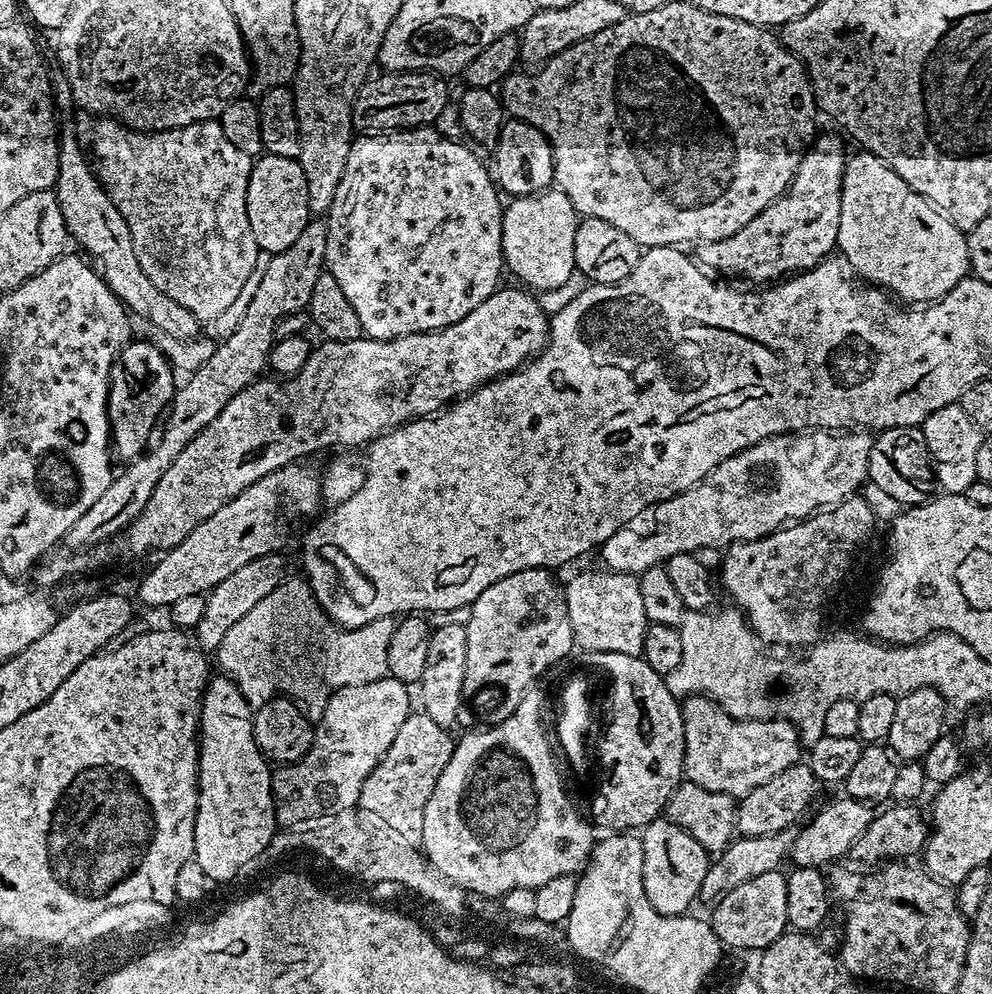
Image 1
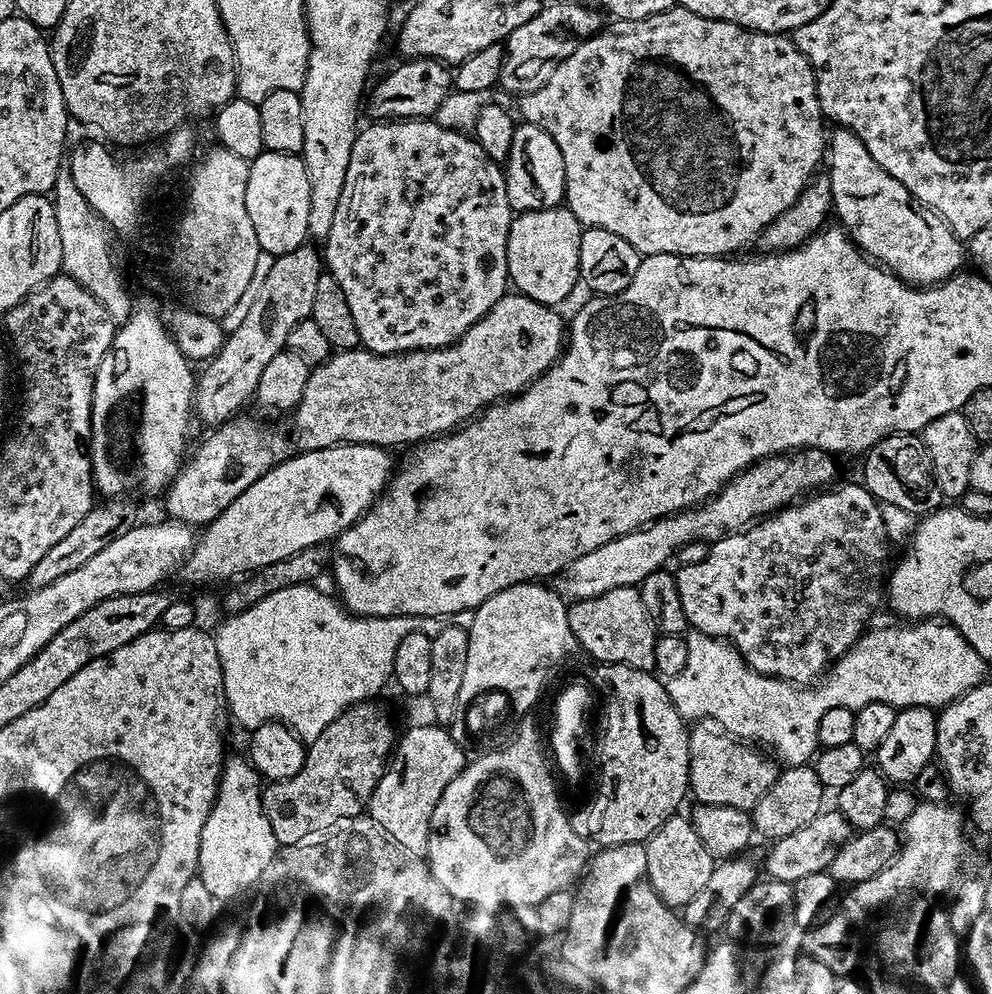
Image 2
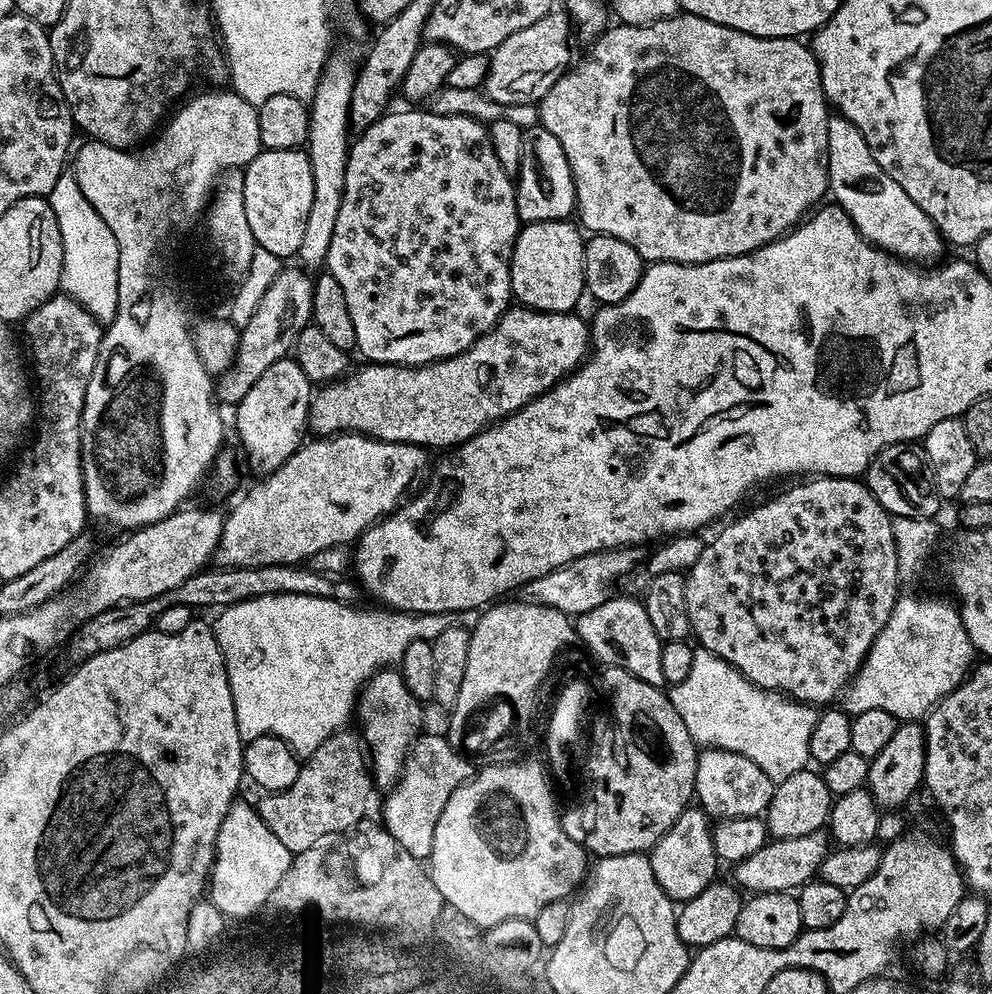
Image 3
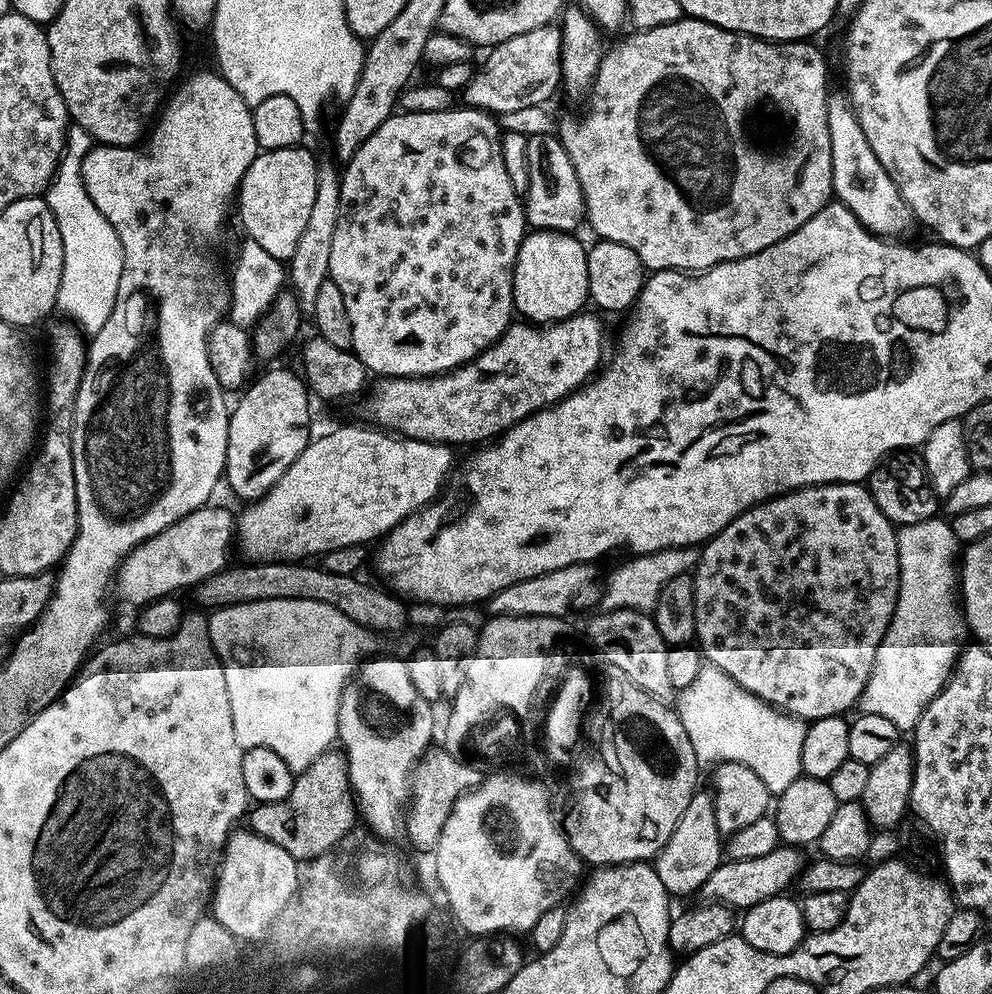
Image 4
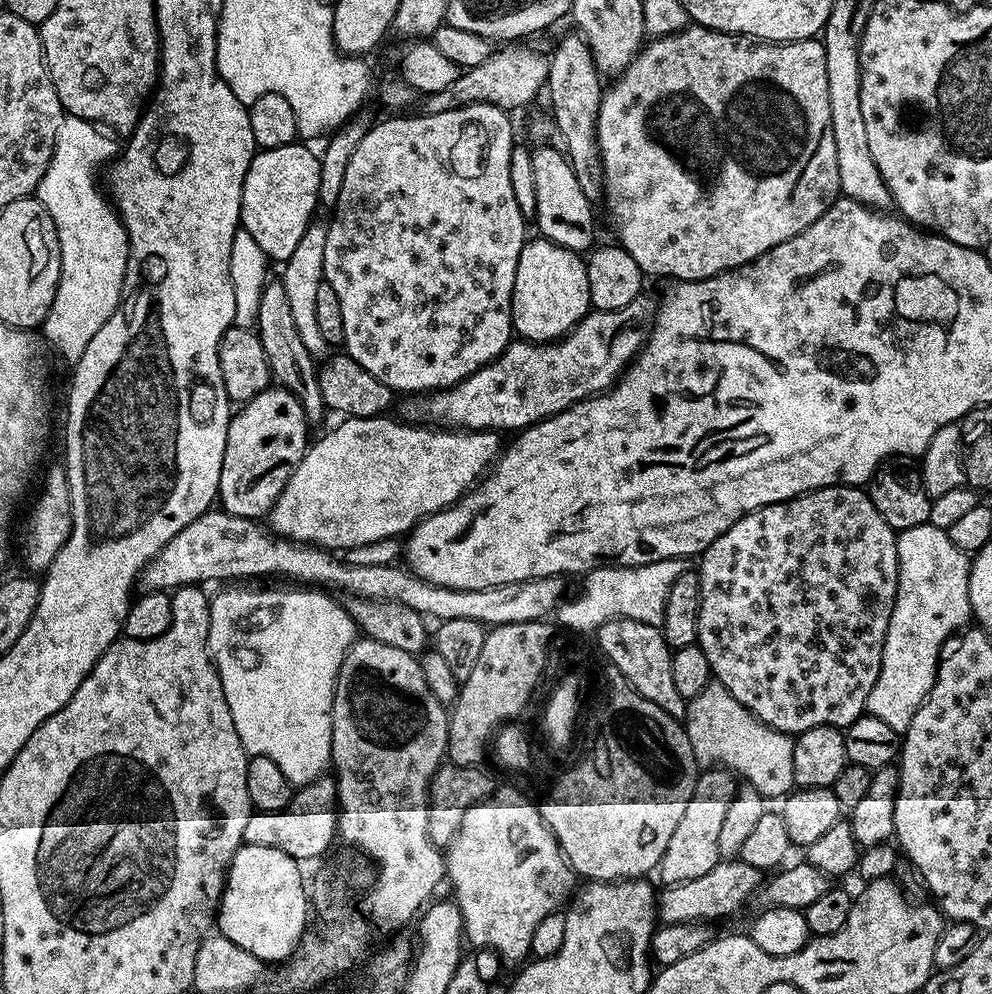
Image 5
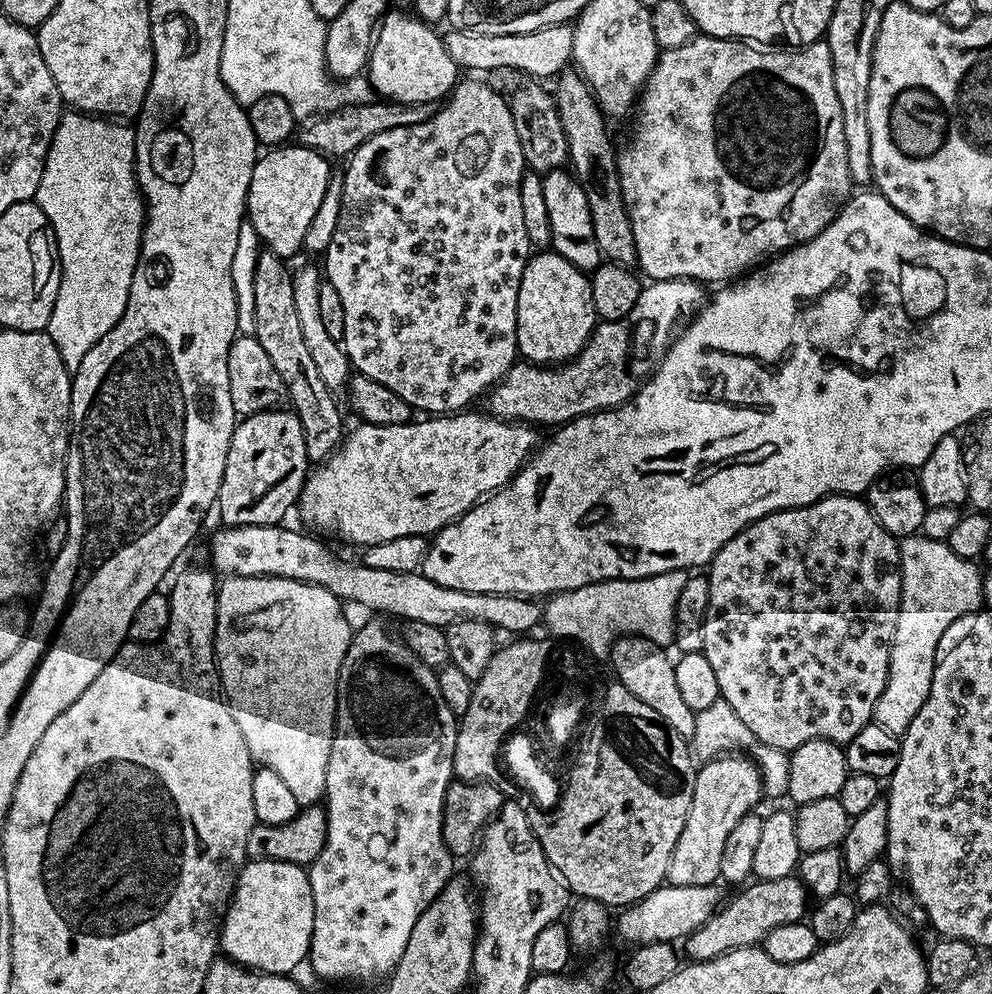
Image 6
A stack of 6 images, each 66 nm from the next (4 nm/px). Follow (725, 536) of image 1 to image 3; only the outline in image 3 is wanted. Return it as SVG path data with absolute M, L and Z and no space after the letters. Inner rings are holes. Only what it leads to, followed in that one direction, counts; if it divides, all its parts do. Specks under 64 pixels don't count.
M635 547L610 548L607 552L591 552L577 560L571 560L566 566L555 568L550 574L542 574L542 578L534 578L523 585L523 599L531 600L533 604L557 608L566 613L569 618L579 618L590 610L602 606L602 602L611 600L616 583L627 572L632 572L639 562L640 556Z

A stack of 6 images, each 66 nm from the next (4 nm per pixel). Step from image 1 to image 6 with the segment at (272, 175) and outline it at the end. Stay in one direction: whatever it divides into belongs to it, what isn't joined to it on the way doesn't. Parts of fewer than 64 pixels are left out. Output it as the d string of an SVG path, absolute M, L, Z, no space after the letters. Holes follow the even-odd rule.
M276 146L257 159L254 166L254 174L250 178L250 190L248 191L248 207L246 209L246 220L254 226L256 237L260 239L261 245L267 251L278 254L285 258L291 258L297 251L304 247L306 230L310 226L310 221L314 214L318 214L318 205L326 195L326 186L330 169L329 161L319 152L312 148L303 146Z

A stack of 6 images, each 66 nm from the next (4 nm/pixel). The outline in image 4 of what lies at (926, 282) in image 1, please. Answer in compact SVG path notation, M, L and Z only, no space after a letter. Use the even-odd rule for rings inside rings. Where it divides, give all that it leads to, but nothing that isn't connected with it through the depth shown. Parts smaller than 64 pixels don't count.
M833 91L828 97L826 126L830 126L830 150L832 151L832 191L839 203L845 204L862 222L862 226L875 236L904 238L914 225L910 206L902 198L898 186L886 174L878 154L870 150L862 125L854 114L847 95L843 91Z

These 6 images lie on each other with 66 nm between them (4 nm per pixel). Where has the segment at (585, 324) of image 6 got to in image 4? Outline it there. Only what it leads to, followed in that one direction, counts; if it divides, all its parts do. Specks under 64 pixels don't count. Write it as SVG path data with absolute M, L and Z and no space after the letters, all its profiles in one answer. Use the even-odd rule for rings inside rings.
M532 230L520 243L512 271L512 302L525 321L537 326L557 324L577 315L589 303L588 253L576 238L564 232Z

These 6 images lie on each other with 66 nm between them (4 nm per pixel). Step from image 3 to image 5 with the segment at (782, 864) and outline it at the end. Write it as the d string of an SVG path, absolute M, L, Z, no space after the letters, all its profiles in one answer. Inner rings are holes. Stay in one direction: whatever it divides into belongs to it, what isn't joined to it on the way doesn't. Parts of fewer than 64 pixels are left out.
M734 858L729 862L716 864L702 878L694 878L675 886L665 887L658 896L658 916L667 924L695 924L713 922L723 916L732 916L748 899L757 895L761 887L761 869L747 864L745 860Z

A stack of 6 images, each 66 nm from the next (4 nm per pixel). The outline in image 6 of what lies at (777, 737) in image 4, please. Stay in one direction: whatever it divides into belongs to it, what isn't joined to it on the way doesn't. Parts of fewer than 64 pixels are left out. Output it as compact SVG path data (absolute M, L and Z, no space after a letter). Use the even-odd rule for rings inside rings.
M718 699L714 702L714 706L708 706L706 710L696 713L696 732L691 736L690 744L695 755L704 762L715 760L717 756L725 754L740 754L748 750L744 748L753 747L750 756L756 761L756 766L760 770L760 777L764 780L765 793L769 797L771 795L787 797L790 782L789 753L756 741L754 734L750 734L749 728L742 723L742 718L738 718L738 714L734 714L734 710L730 710L730 706L725 700Z

